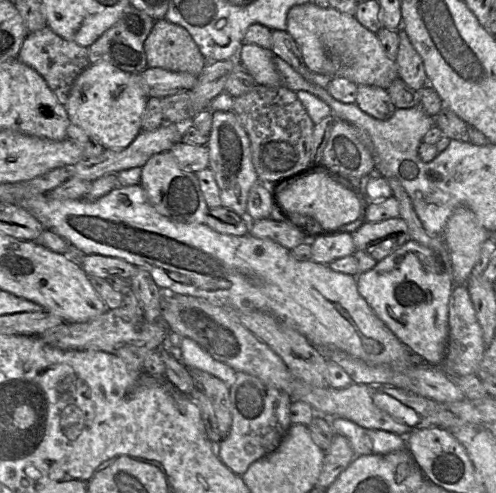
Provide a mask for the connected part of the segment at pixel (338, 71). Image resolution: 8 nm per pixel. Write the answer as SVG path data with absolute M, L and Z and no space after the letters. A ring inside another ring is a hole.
M308 2L290 8L286 31L298 44L305 65L313 73L344 77L357 85L385 90L399 77L395 59L386 55L377 35L362 26L355 16Z

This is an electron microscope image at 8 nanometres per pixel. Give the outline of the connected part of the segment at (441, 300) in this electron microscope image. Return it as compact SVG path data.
M410 238L378 261L372 269L359 273L356 282L359 294L413 355L418 356L424 363L442 363L448 347L449 301L454 287L453 268L452 271L441 268L432 249Z

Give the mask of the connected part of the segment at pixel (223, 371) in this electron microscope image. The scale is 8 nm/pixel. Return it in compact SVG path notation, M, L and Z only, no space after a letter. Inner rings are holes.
M183 337L181 351L181 361L187 368L206 371L224 381L229 388L234 384L237 372L229 365L214 359L194 340Z

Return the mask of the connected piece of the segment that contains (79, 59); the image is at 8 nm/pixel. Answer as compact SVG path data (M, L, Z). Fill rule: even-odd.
M48 26L27 34L18 53L18 60L33 68L45 80L59 103L64 106L75 80L90 65L87 47L66 41Z

